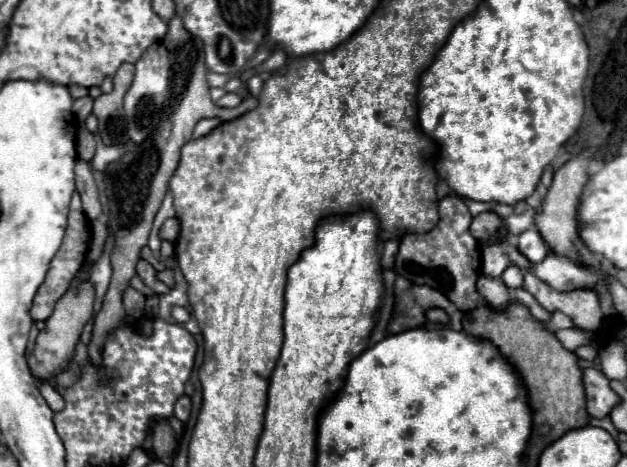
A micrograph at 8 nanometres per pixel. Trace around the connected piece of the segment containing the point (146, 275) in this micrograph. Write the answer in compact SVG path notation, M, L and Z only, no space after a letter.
M140 259L140 261L138 261L138 267L136 267L136 273L138 273L138 277L142 279L142 283L144 283L146 287L150 287L154 293L164 295L164 293L170 291L170 289L156 277L156 269L154 269L148 261Z

